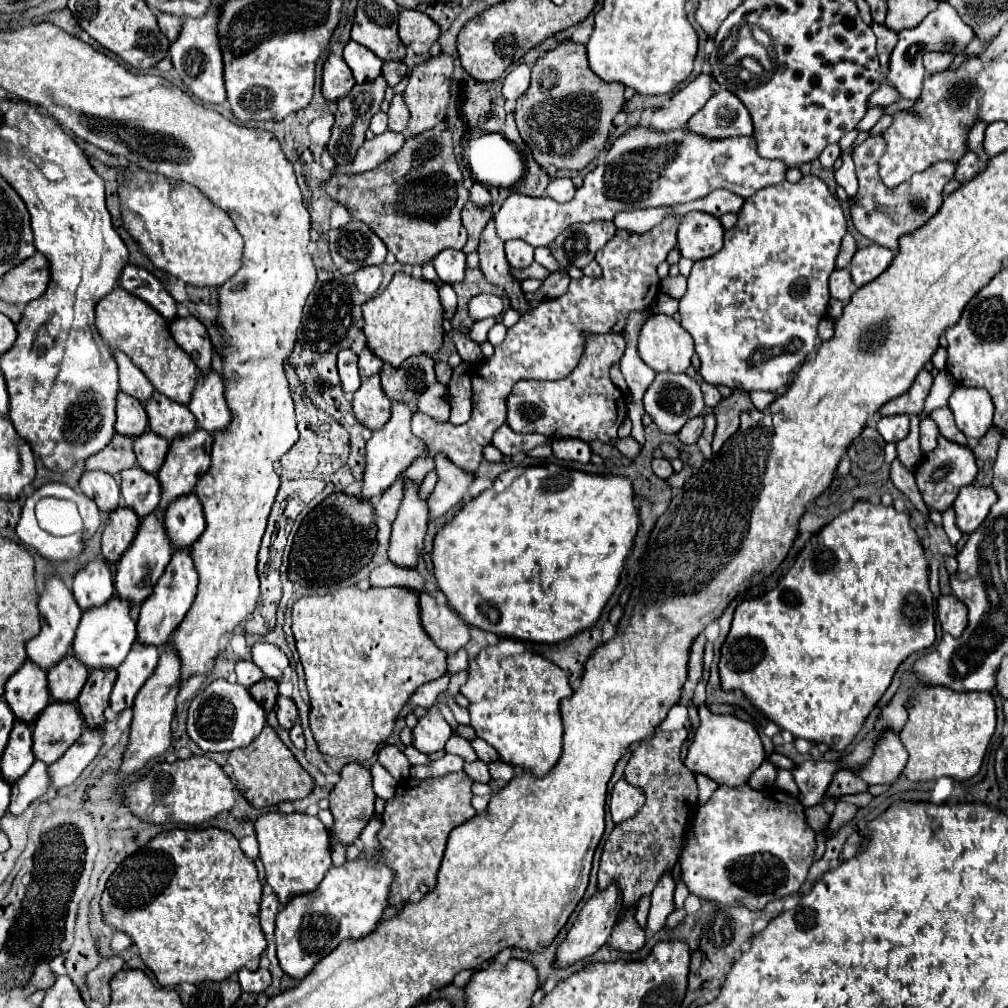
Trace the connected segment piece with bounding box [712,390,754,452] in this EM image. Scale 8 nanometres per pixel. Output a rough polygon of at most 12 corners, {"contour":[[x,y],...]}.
{"contour":[[734,390],[714,408],[714,452],[738,430],[740,414],[754,410],[750,396]]}

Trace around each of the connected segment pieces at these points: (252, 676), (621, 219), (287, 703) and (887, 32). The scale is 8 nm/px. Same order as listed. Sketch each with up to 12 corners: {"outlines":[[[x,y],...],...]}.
{"outlines":[[[250,660],[236,662],[238,684],[250,688],[264,678]],[[668,208],[624,210],[618,228],[646,232],[662,222]],[[278,696],[276,716],[284,730],[296,724],[298,708],[286,698]],[[872,24],[878,38],[878,58],[888,70],[890,52],[898,42],[894,30],[884,24]]]}

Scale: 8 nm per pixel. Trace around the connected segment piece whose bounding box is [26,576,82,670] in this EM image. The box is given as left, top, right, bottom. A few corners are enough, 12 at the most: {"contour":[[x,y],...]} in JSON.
{"contour":[[58,576],[46,580],[42,630],[26,644],[44,670],[70,652],[82,610]]}

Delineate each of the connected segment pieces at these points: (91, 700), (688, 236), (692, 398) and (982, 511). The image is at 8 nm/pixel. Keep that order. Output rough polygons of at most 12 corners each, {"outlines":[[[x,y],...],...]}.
{"outlines":[[[90,672],[78,706],[86,726],[102,726],[116,680]],[[706,212],[678,226],[684,258],[704,260],[722,248],[724,228]],[[656,374],[642,404],[664,434],[706,408],[688,374]],[[964,486],[952,508],[962,534],[972,534],[996,502],[984,486]]]}

